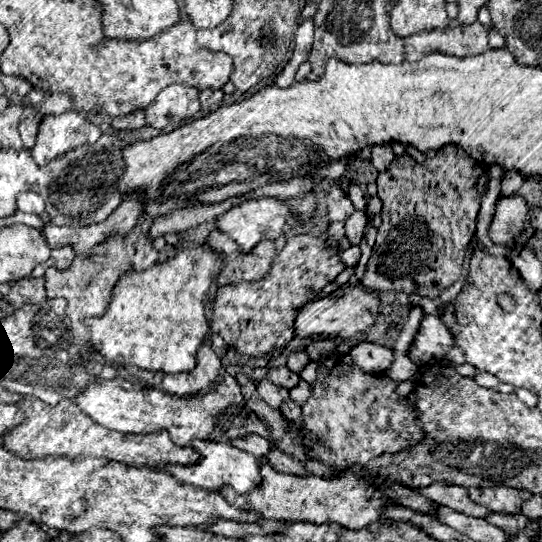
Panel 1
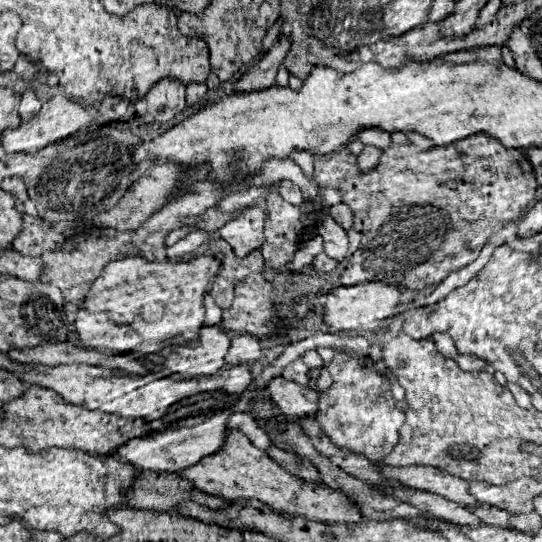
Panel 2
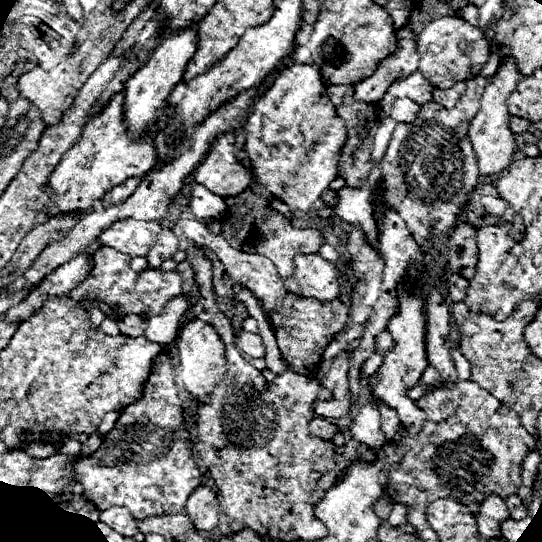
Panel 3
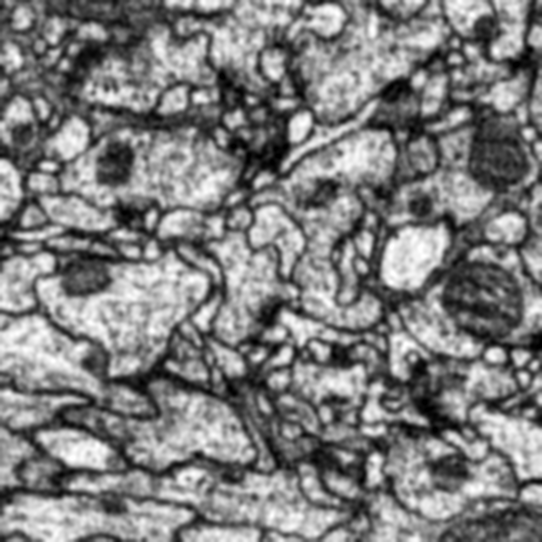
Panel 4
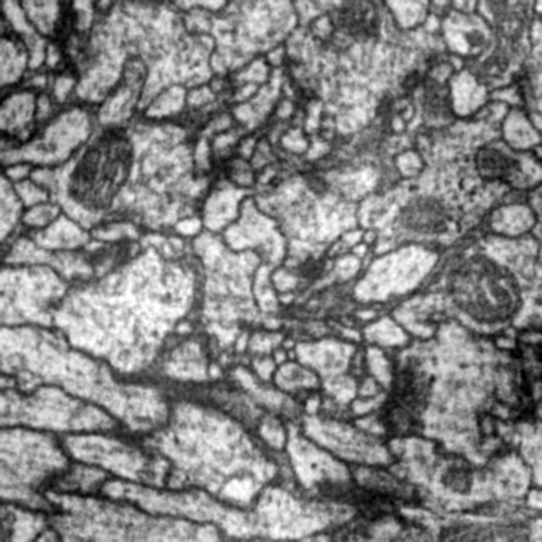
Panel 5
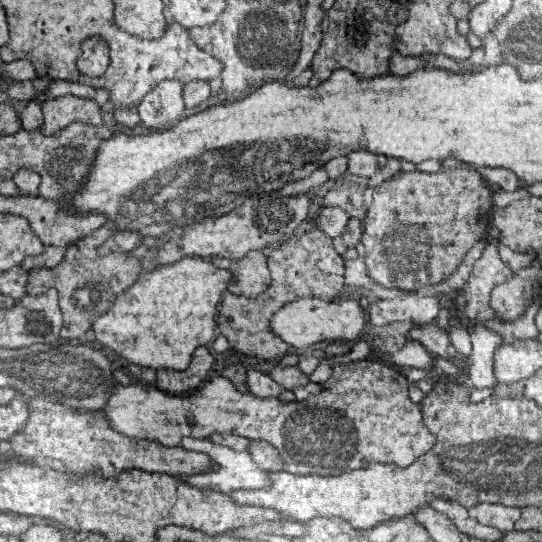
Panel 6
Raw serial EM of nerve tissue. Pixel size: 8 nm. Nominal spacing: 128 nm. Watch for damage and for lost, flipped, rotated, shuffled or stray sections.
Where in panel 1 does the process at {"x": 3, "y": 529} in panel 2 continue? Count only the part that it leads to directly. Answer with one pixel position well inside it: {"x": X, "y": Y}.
{"x": 24, "y": 537}

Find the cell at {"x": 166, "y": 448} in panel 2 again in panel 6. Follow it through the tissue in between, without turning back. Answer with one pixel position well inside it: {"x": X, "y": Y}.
{"x": 235, "y": 470}

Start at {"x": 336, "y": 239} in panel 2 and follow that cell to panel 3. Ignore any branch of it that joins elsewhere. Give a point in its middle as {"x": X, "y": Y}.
{"x": 252, "y": 346}

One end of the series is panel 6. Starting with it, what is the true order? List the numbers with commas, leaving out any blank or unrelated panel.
6, 1, 2, 3, 5, 4

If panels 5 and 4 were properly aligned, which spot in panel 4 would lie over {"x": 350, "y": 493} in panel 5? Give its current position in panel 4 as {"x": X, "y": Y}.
{"x": 363, "y": 494}

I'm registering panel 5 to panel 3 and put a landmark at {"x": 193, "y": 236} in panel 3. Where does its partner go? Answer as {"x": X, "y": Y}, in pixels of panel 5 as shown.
{"x": 265, "y": 354}

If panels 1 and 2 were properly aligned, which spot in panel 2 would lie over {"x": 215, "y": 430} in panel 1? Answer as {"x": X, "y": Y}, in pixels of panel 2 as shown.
{"x": 200, "y": 414}

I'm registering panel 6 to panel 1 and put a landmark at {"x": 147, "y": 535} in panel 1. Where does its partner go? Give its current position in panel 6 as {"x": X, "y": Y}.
{"x": 136, "y": 534}

